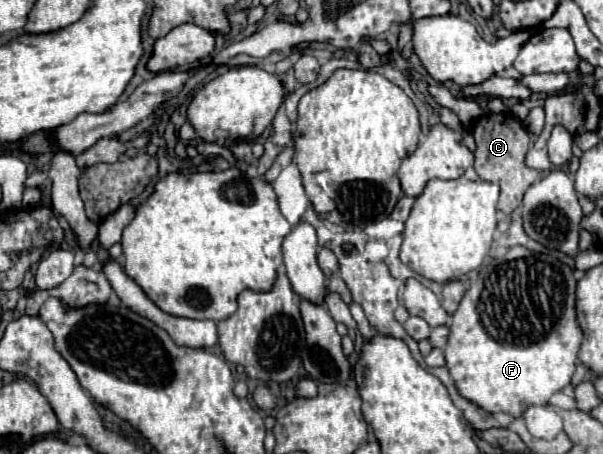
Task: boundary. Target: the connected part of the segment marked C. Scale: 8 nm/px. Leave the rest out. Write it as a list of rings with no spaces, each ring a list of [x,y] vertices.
[[[484,114],[474,122],[474,138],[476,138],[476,162],[474,168],[482,180],[494,182],[500,186],[500,200],[498,210],[504,214],[512,214],[520,204],[522,196],[528,190],[530,184],[534,184],[540,178],[538,170],[532,170],[524,164],[524,156],[530,146],[530,138],[522,122],[518,122],[510,114]]]

